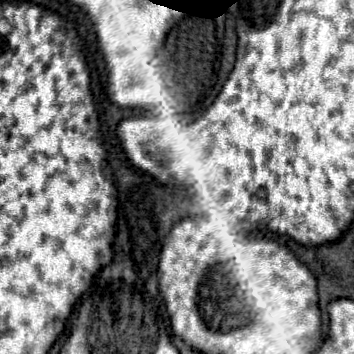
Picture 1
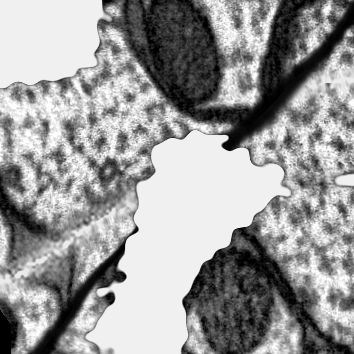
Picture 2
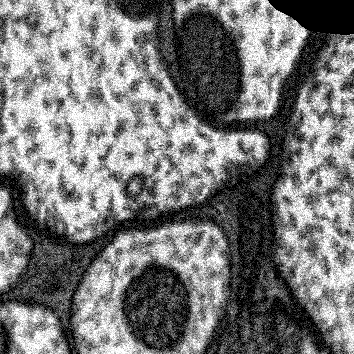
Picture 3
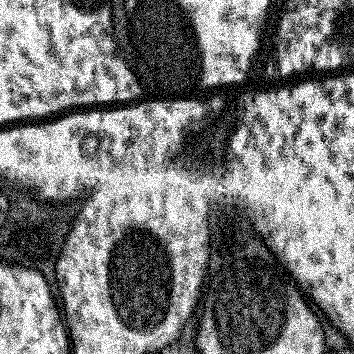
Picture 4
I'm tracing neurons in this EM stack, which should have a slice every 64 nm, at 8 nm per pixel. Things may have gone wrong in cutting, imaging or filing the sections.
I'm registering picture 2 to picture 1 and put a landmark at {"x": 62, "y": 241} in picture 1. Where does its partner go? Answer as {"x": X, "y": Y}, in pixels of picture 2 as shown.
{"x": 290, "y": 211}

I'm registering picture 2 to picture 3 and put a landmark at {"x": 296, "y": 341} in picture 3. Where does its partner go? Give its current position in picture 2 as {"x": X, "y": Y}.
{"x": 267, "y": 296}

